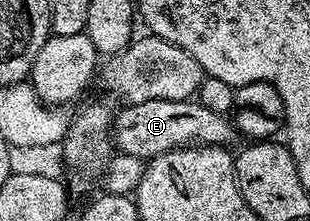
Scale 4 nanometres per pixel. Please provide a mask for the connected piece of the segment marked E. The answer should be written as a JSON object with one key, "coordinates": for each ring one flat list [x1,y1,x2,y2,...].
{"coordinates":[[153,100,152,102,140,102,139,104,126,104,122,109,117,109,113,117,112,141,113,147,118,152,132,154,144,162,149,162,155,156,170,152,174,148,184,148,200,144,233,145,236,129,226,116,212,114,203,104,190,100]]}

